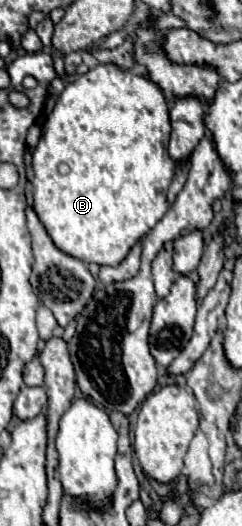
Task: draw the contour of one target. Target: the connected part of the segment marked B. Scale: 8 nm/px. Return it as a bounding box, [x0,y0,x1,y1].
[32,64,176,266]

